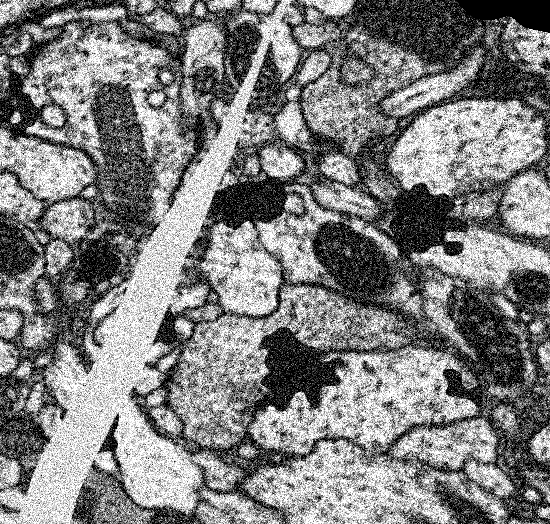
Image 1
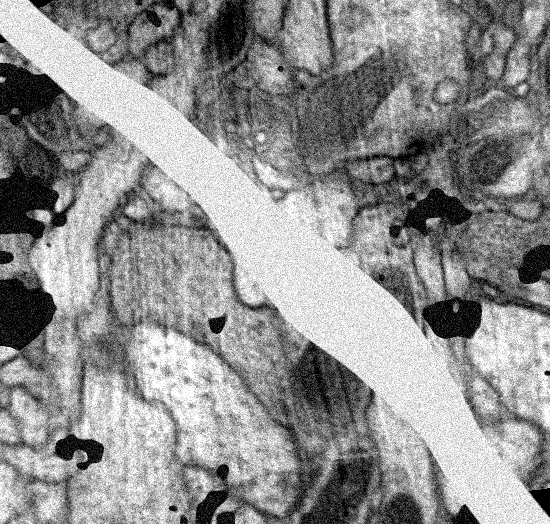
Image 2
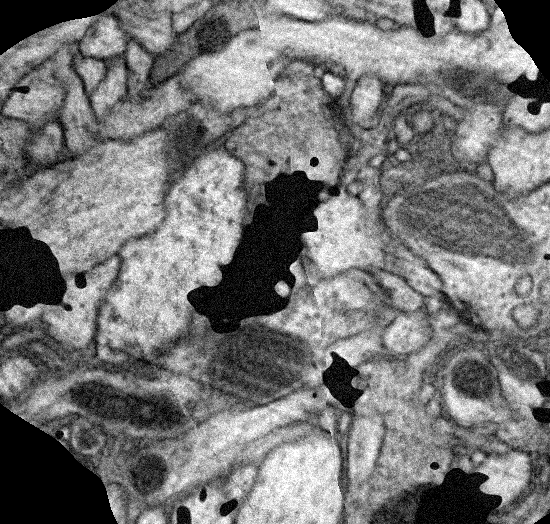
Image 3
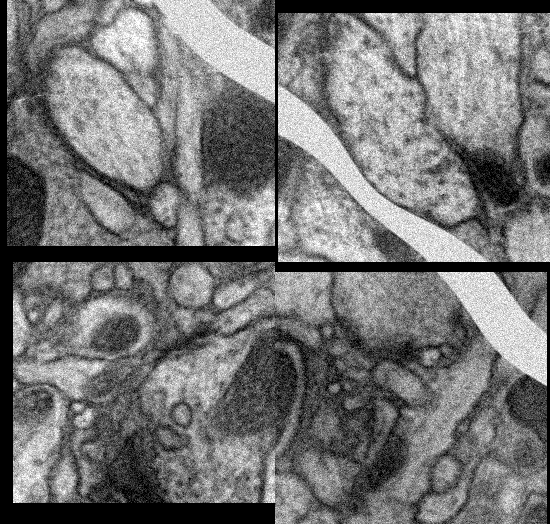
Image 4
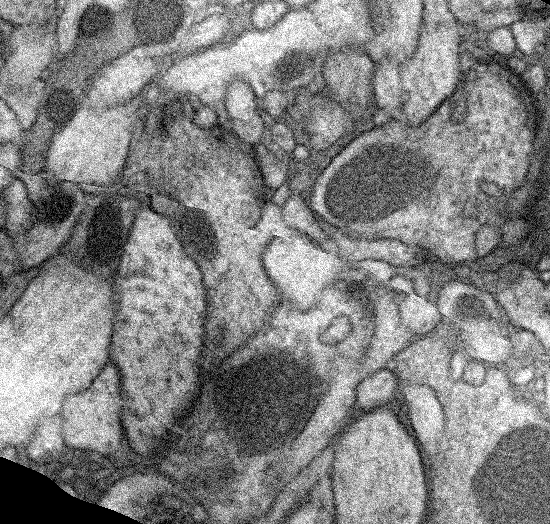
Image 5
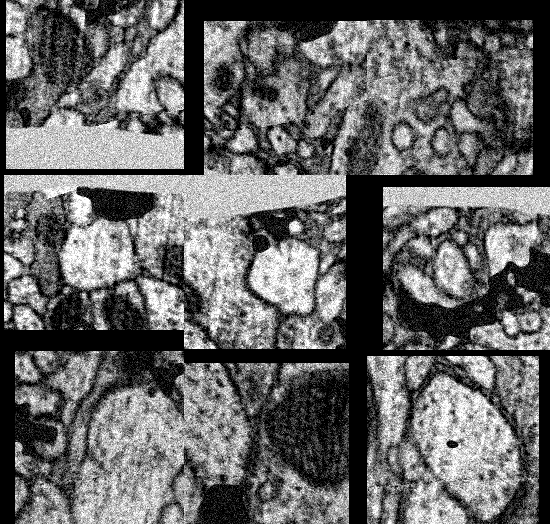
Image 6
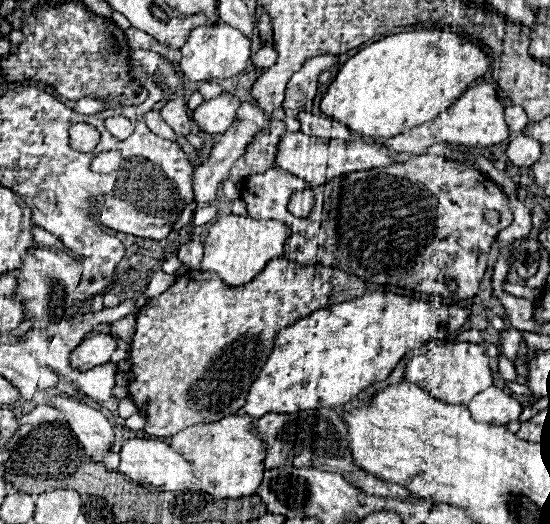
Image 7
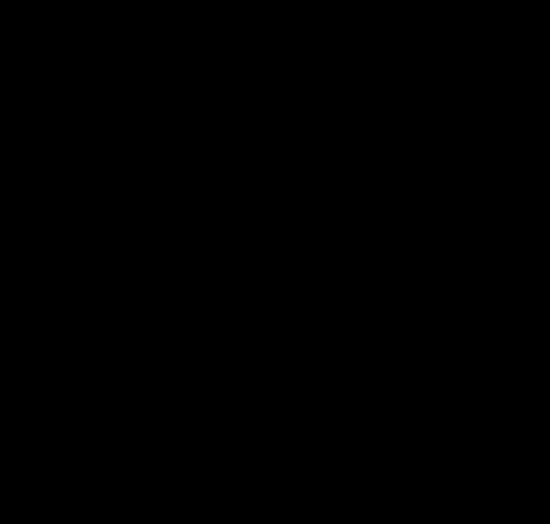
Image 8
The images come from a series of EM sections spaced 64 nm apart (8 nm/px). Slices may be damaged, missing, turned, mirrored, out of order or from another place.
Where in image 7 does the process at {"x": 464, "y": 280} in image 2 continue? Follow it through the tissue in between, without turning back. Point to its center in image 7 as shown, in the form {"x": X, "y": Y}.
{"x": 316, "y": 125}

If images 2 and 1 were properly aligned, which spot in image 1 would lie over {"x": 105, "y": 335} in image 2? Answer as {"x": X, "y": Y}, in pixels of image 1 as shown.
{"x": 239, "y": 469}

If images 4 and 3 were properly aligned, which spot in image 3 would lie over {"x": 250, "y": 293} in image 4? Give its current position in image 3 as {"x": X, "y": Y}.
{"x": 396, "y": 277}

